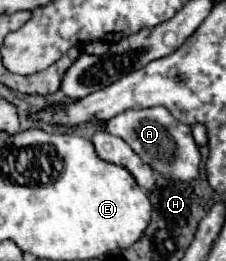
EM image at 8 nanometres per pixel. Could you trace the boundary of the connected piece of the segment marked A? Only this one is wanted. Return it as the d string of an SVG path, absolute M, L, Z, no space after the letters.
M163 106L143 108L143 110L125 110L115 118L111 118L105 130L113 136L123 138L141 156L143 162L147 162L159 174L165 174L165 178L191 182L199 174L201 156L191 136L191 128L187 124L177 122L173 114Z

